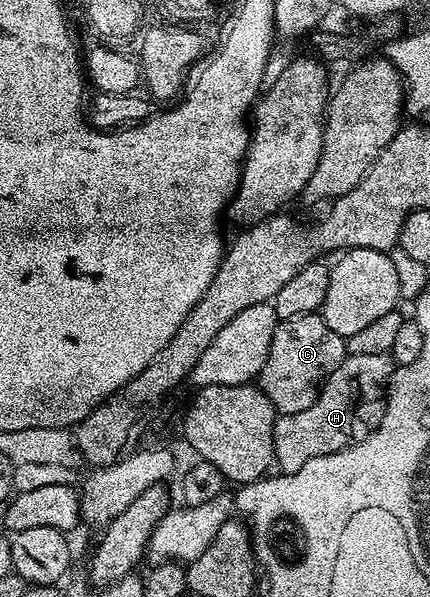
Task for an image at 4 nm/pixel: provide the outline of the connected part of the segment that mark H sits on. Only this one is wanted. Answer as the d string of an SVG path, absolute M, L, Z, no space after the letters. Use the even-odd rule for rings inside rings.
M346 354L346 357L321 384L311 409L294 415L277 415L273 425L273 461L284 474L290 475L307 461L331 453L339 453L361 443L381 422L382 408L378 406L392 380L395 364L390 354Z

